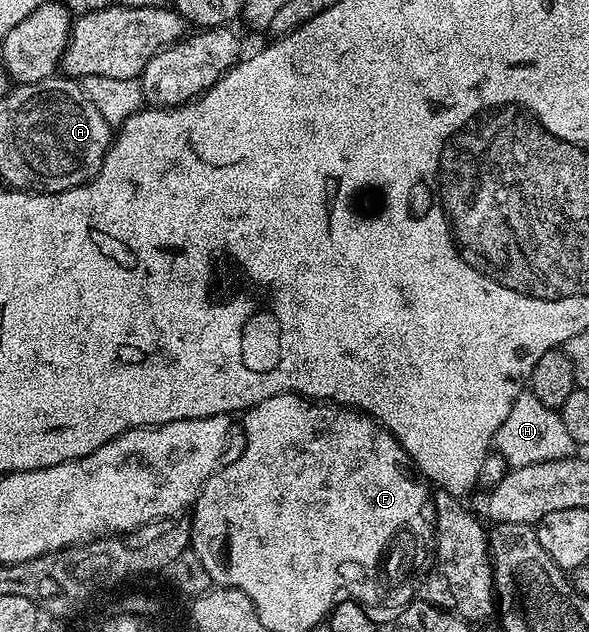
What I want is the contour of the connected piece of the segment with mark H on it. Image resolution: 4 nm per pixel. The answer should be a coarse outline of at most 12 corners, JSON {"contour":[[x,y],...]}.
{"contour":[[517,395],[495,433],[508,466],[570,458],[563,414]]}

